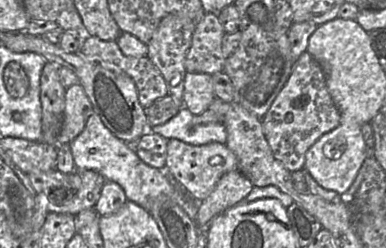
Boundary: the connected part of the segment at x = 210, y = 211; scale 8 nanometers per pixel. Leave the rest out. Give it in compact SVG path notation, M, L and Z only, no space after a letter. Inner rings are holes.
M239 169L225 173L212 193L199 201L195 219L197 227L210 224L214 217L244 200L253 188L251 181Z

